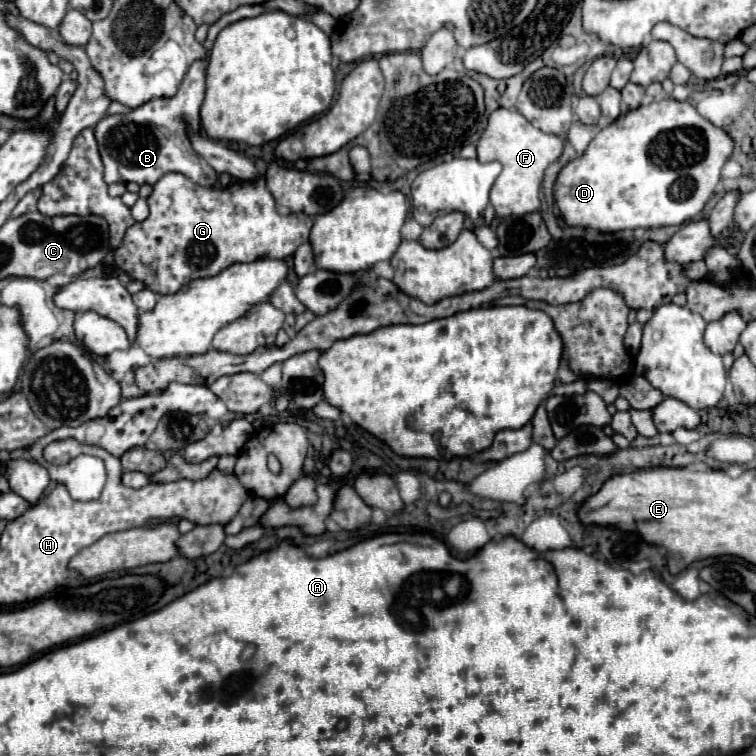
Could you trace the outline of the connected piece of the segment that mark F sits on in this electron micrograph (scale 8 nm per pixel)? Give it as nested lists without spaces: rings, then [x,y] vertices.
[[[498,108],[490,114],[488,126],[478,140],[478,160],[492,162],[498,160],[504,168],[490,190],[490,204],[496,210],[496,216],[520,216],[540,210],[540,186],[544,172],[554,164],[564,150],[564,140],[554,134],[546,134],[534,128],[522,114],[516,110]]]

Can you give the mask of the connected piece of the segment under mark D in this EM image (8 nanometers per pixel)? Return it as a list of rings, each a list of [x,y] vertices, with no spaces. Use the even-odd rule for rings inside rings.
[[[674,98],[654,100],[626,112],[616,122],[602,128],[586,152],[562,168],[554,186],[556,206],[568,226],[596,228],[600,232],[682,224],[700,214],[704,204],[712,198],[716,184],[720,182],[722,166],[732,156],[732,150],[734,140],[730,134],[700,116],[692,102]],[[674,186],[680,188],[678,196],[674,194]]]

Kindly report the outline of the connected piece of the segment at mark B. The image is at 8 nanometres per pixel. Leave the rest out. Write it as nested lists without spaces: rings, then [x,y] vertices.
[[[148,104],[126,112],[102,118],[96,124],[96,140],[104,162],[104,180],[112,182],[136,182],[156,184],[168,172],[180,172],[200,186],[214,186],[218,174],[208,162],[194,152],[188,138],[188,130],[158,130],[158,108]]]

